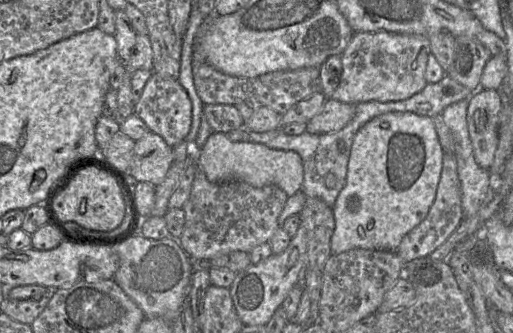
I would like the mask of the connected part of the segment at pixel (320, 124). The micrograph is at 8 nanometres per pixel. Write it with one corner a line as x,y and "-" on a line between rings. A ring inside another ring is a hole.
327,98
322,110
306,123
306,132
323,134
343,129
355,114
355,104

